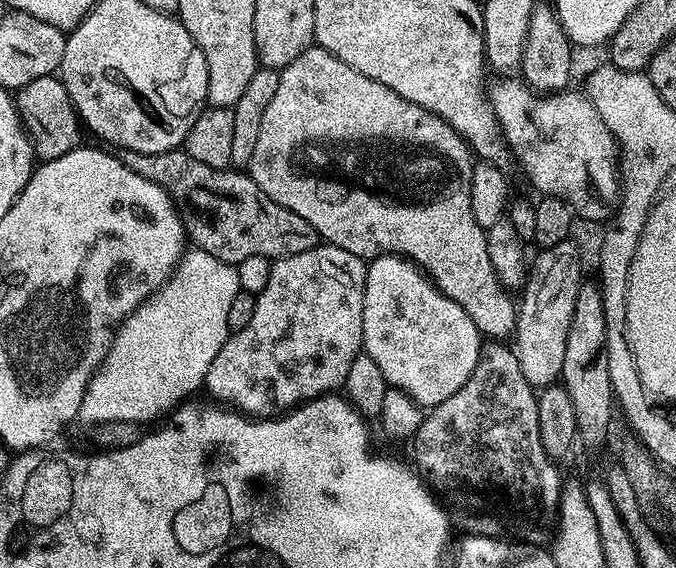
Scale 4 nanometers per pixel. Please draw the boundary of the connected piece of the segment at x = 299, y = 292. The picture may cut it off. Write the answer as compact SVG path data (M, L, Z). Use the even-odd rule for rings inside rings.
M321 242L302 254L279 257L270 270L270 279L266 282L266 290L255 293L256 305L254 306L254 315L250 318L250 326L231 333L228 341L222 346L222 350L218 350L218 358L214 358L214 362L210 362L210 370L206 374L204 383L206 392L216 399L213 401L249 418L268 418L273 415L272 400L280 407L280 410L291 410L309 400L316 400L320 396L335 393L343 385L346 370L350 370L350 362L354 362L354 358L361 355L364 346L362 312L365 271L365 261L361 260L359 256L350 254L350 250L342 250L327 242Z

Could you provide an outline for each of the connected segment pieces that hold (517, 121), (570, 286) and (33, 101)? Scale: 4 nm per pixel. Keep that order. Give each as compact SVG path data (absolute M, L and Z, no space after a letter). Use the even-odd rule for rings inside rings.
M523 79L500 80L493 88L491 85L490 105L504 134L507 151L516 155L525 178L537 188L537 193L562 198L579 219L581 216L584 220L604 222L615 212L618 203L618 145L587 95L572 91L537 94Z
M571 239L558 242L558 246L540 248L537 256L530 260L526 279L522 285L524 301L519 301L516 313L516 331L514 333L514 351L518 358L518 366L522 366L522 374L526 382L534 390L548 388L560 380L562 361L566 359L566 334L570 334L570 322L574 318L574 298L578 298L578 290L582 283L580 277L580 252L572 245Z
M59 75L43 76L34 78L34 82L26 82L26 86L15 89L14 99L16 113L22 122L24 133L28 136L32 155L37 161L62 158L62 154L74 150L81 143L82 122Z

